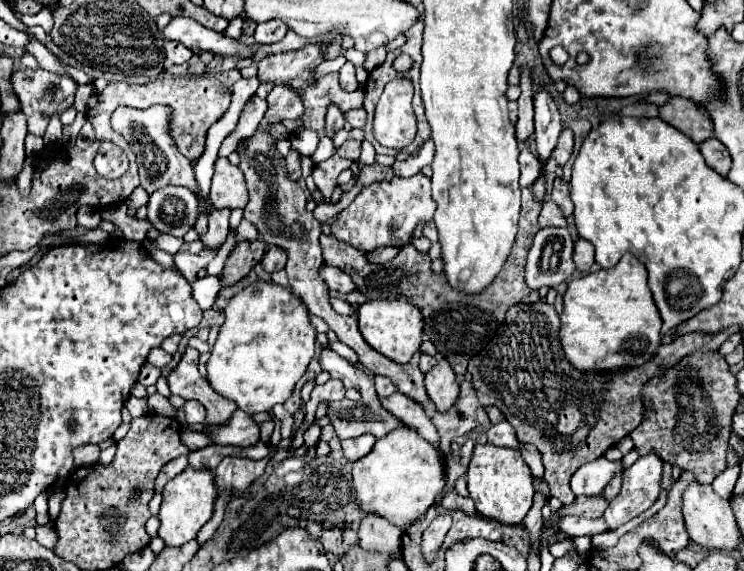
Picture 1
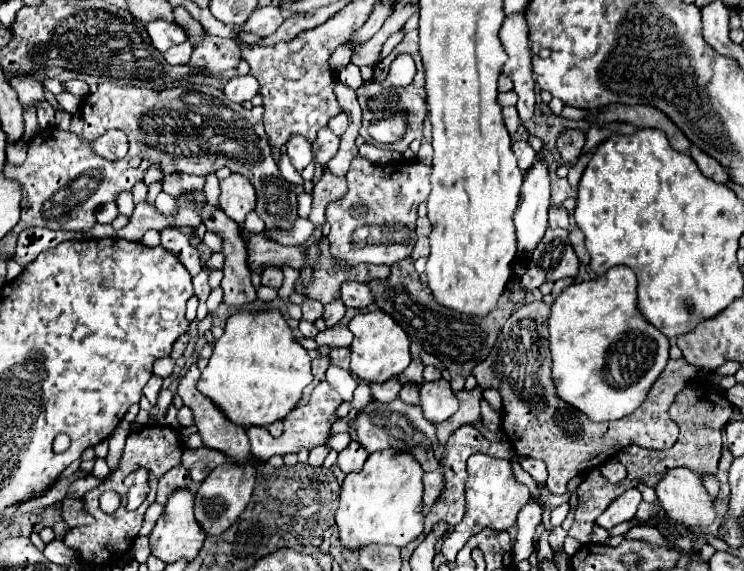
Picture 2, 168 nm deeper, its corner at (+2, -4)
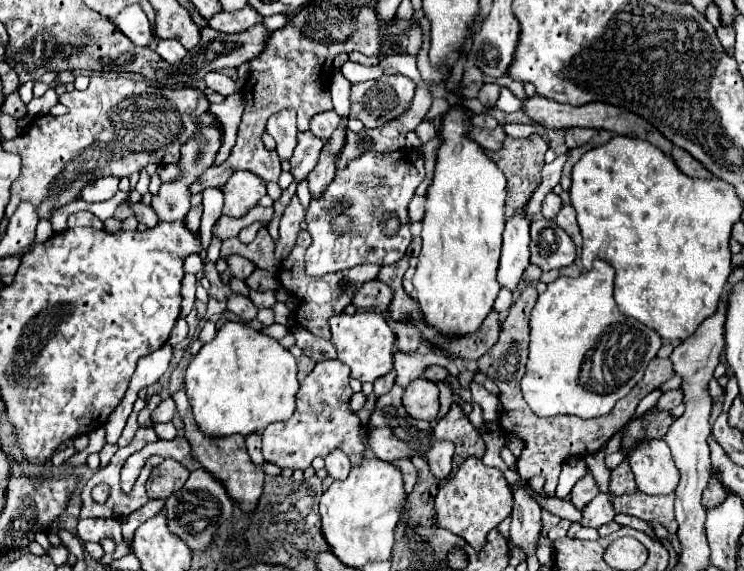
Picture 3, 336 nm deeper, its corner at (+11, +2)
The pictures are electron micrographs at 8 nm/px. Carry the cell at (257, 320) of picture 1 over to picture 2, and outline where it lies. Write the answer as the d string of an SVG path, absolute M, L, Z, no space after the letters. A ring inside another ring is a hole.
M277 308L265 310L239 310L227 318L225 334L215 342L213 356L209 358L207 368L201 372L197 390L211 398L225 416L239 426L269 426L277 420L283 420L299 402L303 388L313 382L311 358L307 350L293 336L287 318Z

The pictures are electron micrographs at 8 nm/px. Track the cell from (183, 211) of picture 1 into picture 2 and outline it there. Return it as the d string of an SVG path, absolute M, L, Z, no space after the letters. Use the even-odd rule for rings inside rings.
M159 192L159 196L157 196L157 200L155 200L155 208L161 212L161 214L165 214L165 216L175 216L177 212L179 212L179 206L177 206L177 198L175 196L171 196L171 194L167 194L167 192Z

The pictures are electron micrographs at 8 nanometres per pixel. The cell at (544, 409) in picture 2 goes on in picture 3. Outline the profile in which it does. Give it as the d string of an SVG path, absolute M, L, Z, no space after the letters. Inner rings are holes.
M526 286L522 290L522 294L518 296L518 300L512 304L502 330L500 330L500 338L498 342L478 360L478 370L482 374L486 374L488 378L492 378L498 388L500 388L500 402L502 402L502 416L500 416L500 426L508 432L514 434L518 438L524 440L526 448L522 450L518 462L516 462L516 470L520 474L522 480L532 478L534 474L544 474L546 476L546 484L544 484L544 494L546 496L554 496L556 484L558 484L558 474L560 474L560 466L568 456L586 456L592 454L596 450L600 450L614 432L618 432L632 416L634 410L638 406L638 402L652 392L654 388L658 388L662 382L666 382L668 378L674 376L674 368L670 360L662 360L662 358L654 358L648 368L644 378L630 390L628 396L624 396L620 402L616 402L616 406L612 408L610 414L600 416L600 418L592 418L592 420L584 420L578 416L554 416L554 418L540 418L536 416L528 404L522 398L520 392L520 378L524 376L524 368L526 368L526 360L528 360L528 342L530 342L530 328L528 328L528 320L530 320L530 310L534 308L538 298L538 292L534 286Z

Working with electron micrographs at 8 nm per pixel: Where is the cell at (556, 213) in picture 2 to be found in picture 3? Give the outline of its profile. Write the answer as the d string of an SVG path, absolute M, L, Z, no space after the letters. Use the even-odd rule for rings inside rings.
M554 192L546 194L546 198L544 198L544 202L542 202L542 216L544 216L544 218L556 218L560 206L562 206L560 196L556 196Z

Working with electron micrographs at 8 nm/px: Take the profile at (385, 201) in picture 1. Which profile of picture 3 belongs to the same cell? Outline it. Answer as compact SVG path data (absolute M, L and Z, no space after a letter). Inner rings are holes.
M396 150L396 152L368 152L360 158L352 160L348 168L336 172L334 182L326 188L320 200L312 200L306 212L308 232L312 236L312 244L306 250L306 274L308 276L324 276L328 272L340 272L354 268L358 264L378 264L390 266L398 262L410 242L410 218L408 218L408 202L412 200L416 188L424 180L424 158L416 150Z

